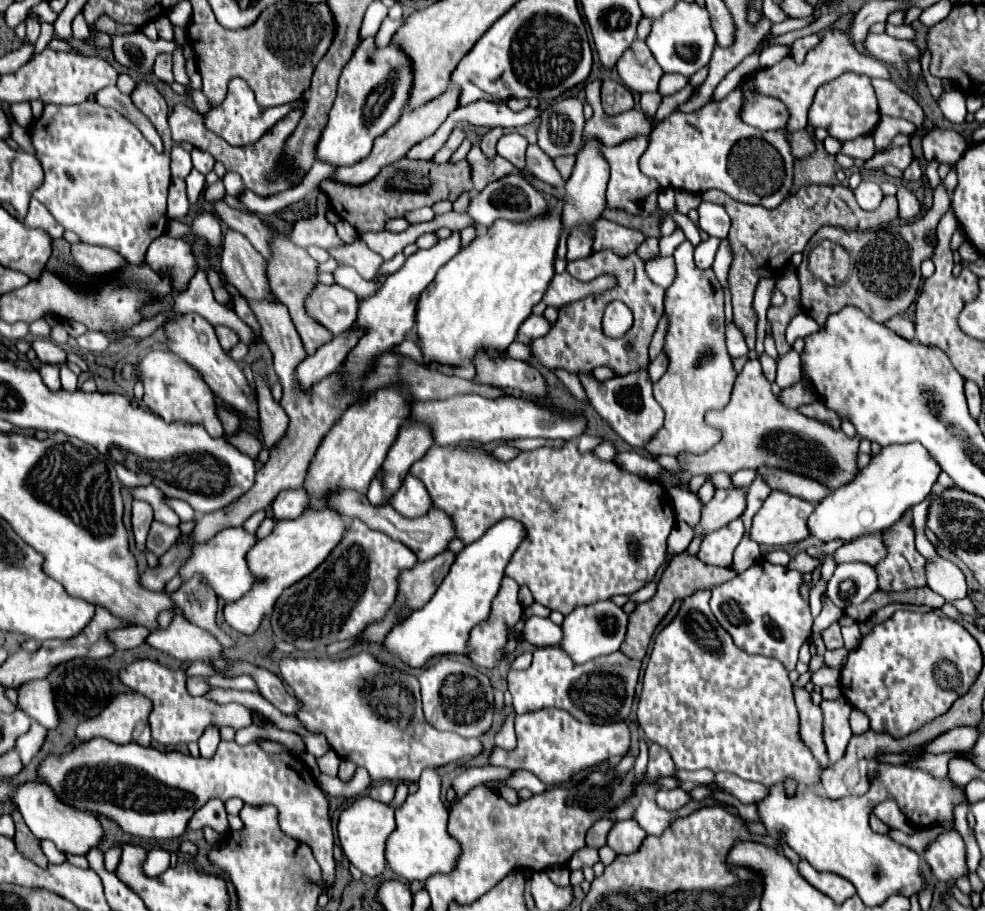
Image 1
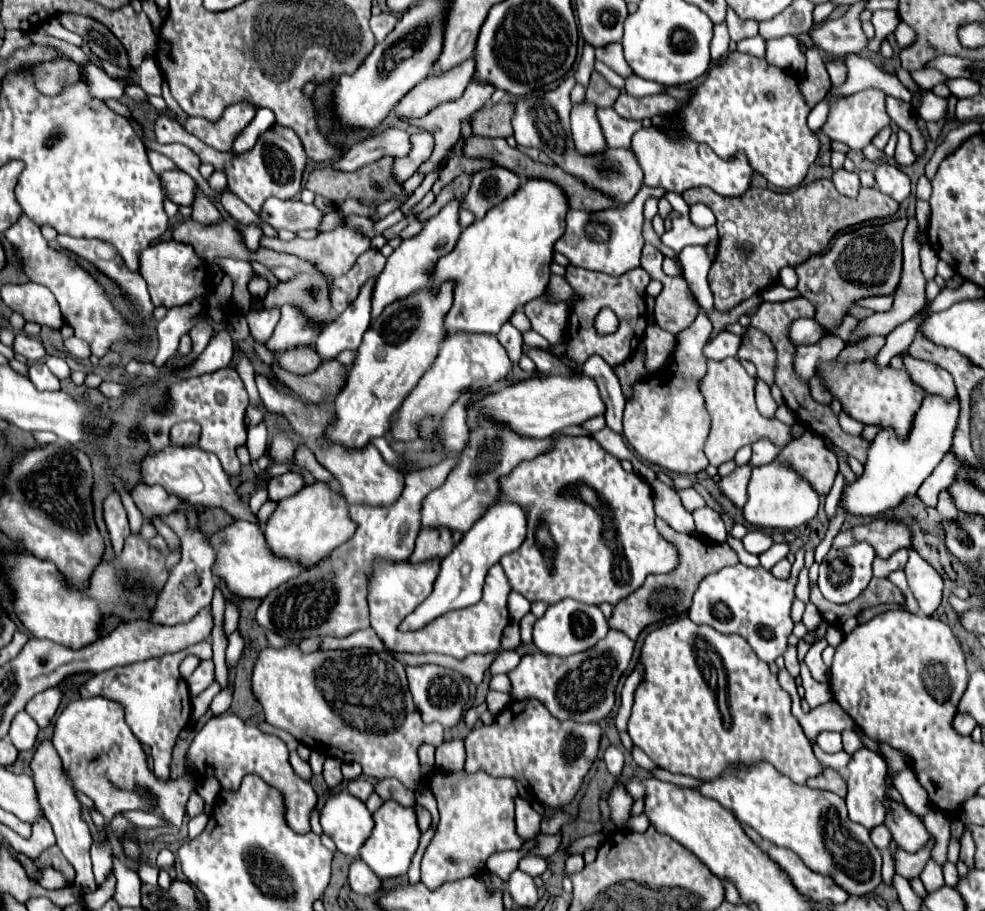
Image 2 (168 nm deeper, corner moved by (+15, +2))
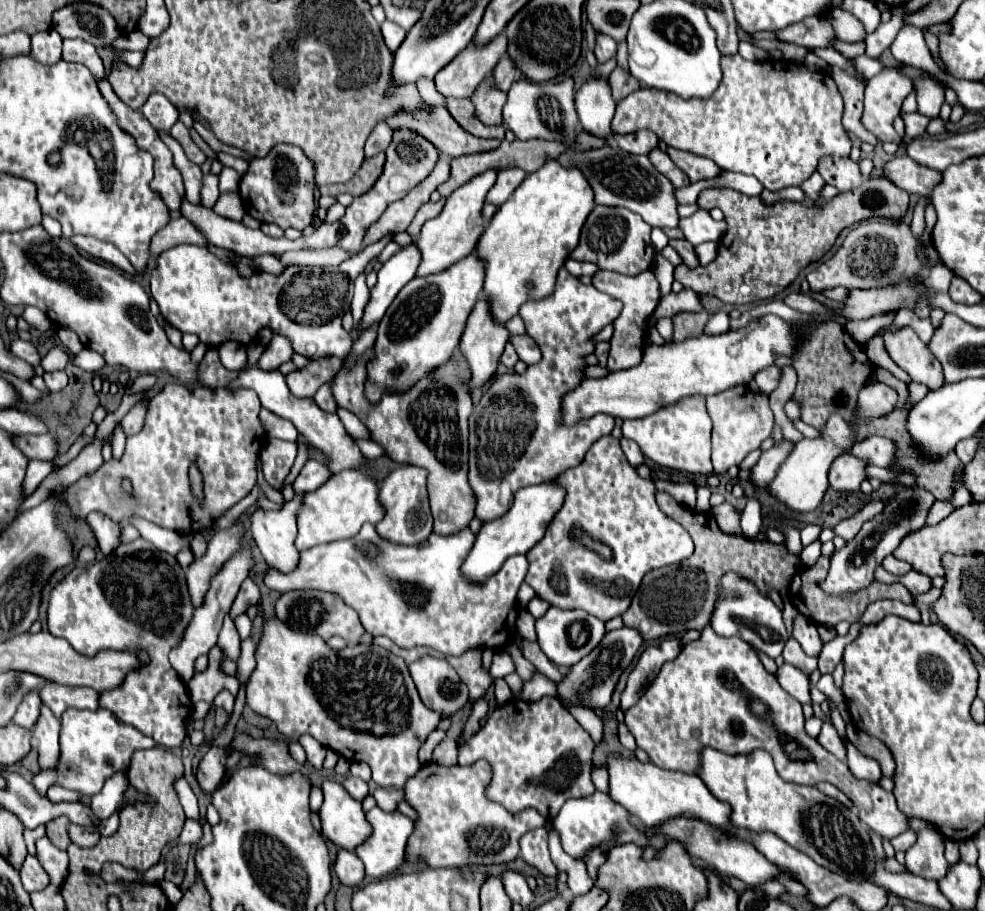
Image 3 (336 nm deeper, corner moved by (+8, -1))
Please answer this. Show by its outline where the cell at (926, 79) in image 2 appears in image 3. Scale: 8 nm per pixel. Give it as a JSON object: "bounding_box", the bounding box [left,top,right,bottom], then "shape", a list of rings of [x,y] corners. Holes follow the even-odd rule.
{"bounding_box":[862,67,912,141],"shape":[[[886,67],[880,75],[872,77],[866,83],[866,99],[864,99],[864,113],[862,125],[866,121],[866,129],[878,141],[892,141],[898,137],[894,131],[894,119],[900,113],[904,97],[912,91],[912,79],[898,73],[894,67]]]}

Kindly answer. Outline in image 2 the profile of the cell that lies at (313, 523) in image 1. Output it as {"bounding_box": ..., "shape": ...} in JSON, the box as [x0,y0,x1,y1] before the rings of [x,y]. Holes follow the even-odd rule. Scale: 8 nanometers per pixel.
{"bounding_box":[265,482,357,560],"shape":[[[313,482],[301,488],[295,496],[279,502],[277,510],[265,524],[267,544],[277,556],[289,556],[291,560],[321,560],[327,552],[333,552],[357,530],[357,524],[349,518],[349,504],[345,496],[333,490],[327,482]]]}

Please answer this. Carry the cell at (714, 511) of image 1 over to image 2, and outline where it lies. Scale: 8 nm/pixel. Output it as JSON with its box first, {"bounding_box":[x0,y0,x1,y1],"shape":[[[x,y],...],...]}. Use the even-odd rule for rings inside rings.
{"bounding_box":[719,464,751,508],"shape":[[[751,464],[737,466],[729,476],[719,480],[719,488],[725,492],[727,498],[733,500],[737,508],[743,508],[747,502],[747,482],[751,476]]]}

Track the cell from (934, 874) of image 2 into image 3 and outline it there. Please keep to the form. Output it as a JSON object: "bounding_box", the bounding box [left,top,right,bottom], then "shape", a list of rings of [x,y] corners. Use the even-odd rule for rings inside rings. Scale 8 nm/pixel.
{"bounding_box":[906,819,948,881],"shape":[[[910,819],[910,827],[918,833],[918,841],[906,853],[906,867],[914,875],[940,881],[944,871],[948,871],[948,863],[944,859],[944,843],[938,831],[922,819]]]}

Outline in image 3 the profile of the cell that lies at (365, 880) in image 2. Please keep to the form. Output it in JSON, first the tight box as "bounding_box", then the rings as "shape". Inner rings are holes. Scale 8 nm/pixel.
{"bounding_box":[334,849,364,887],"shape":[[[346,849],[338,851],[334,871],[340,877],[340,881],[344,885],[350,885],[350,887],[360,885],[364,879],[364,863],[360,863],[360,857],[356,853],[346,851]]]}

